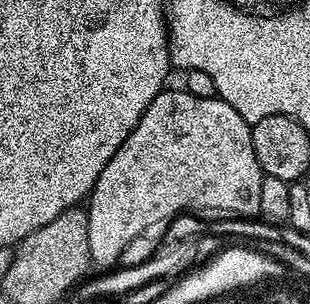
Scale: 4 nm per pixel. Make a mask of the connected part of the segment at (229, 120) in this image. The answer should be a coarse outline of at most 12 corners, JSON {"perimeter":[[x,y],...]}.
{"perimeter":[[160,92],[86,201],[115,269],[181,214],[252,218],[252,125],[216,96]]}

